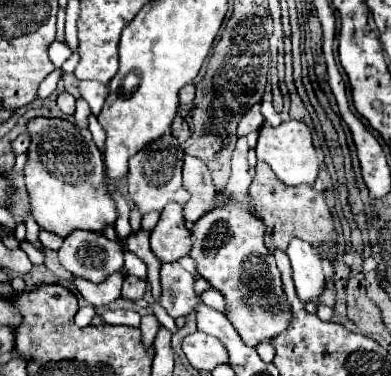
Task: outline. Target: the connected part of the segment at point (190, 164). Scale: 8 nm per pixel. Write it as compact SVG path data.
M185 156L183 186L191 192L191 200L185 206L185 220L189 222L197 222L203 214L223 204L223 194L215 190L211 172L195 156Z

